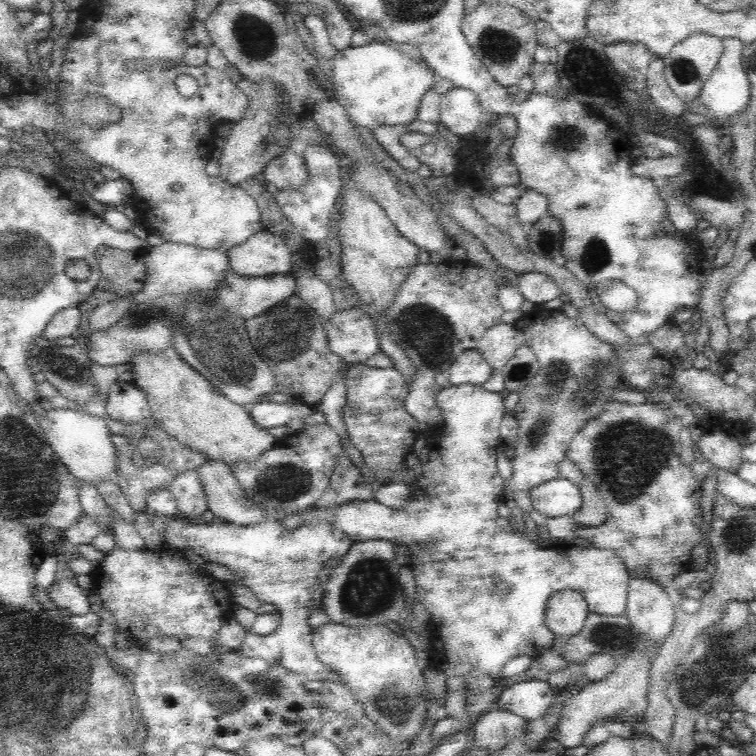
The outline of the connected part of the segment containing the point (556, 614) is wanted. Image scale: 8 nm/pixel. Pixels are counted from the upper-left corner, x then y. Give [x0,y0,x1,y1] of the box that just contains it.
[546,590,590,644]

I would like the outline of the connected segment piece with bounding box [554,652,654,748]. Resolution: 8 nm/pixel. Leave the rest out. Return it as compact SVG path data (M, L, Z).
M634 652L626 658L622 658L612 674L608 674L600 682L588 684L580 694L570 696L564 700L560 720L554 728L554 738L564 744L566 748L576 748L584 744L584 738L588 732L602 720L620 718L624 722L642 722L648 710L648 682L650 682L650 668L652 662L644 652Z

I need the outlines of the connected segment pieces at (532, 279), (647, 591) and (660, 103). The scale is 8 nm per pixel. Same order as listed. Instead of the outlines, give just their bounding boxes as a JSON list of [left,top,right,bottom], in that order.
[[518,272,564,304],[626,580,676,644],[648,58,686,118]]

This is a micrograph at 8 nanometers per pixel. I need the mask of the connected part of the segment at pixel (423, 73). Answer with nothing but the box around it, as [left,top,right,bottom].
[332,42,436,130]

